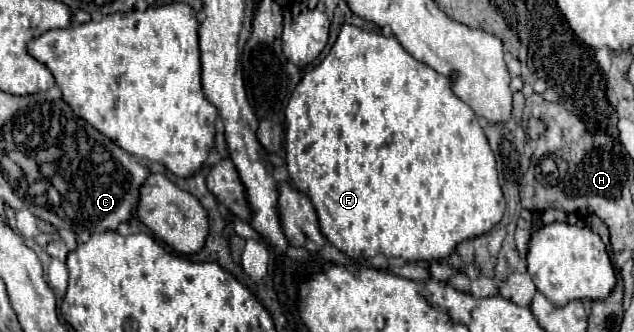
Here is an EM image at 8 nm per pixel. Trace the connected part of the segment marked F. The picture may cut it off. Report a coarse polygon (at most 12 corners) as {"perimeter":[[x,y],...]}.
{"perimeter":[[343,24],[285,108],[349,258],[447,260],[503,218],[449,78]]}

